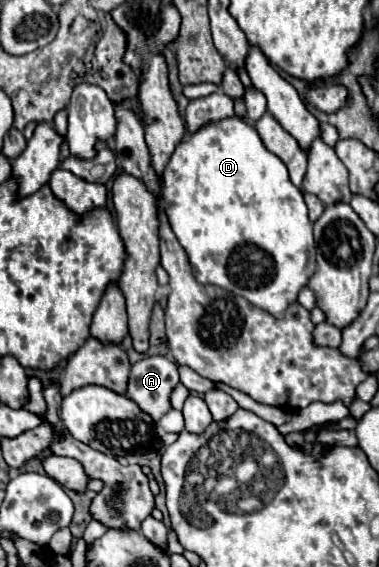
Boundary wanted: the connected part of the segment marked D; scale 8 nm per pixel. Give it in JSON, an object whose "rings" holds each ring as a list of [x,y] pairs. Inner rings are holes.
{"rings":[[[225,118],[211,122],[181,140],[163,172],[163,198],[169,224],[185,248],[199,284],[213,284],[247,298],[253,306],[281,318],[287,306],[297,302],[297,294],[307,286],[315,272],[315,240],[313,224],[307,218],[303,192],[289,180],[285,164],[265,150],[257,130],[241,118]],[[251,244],[263,252],[257,264],[257,274],[231,272],[229,262],[239,246]]]}

